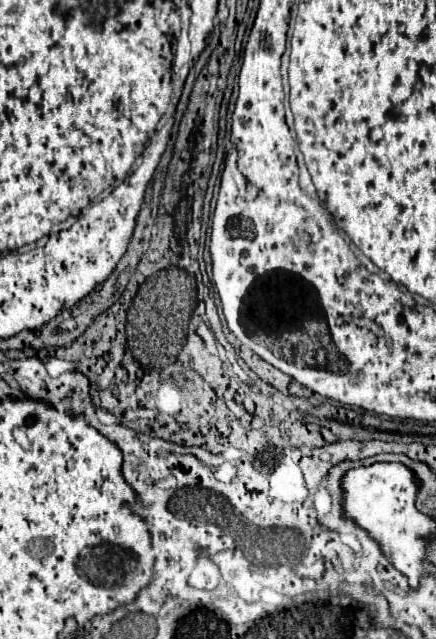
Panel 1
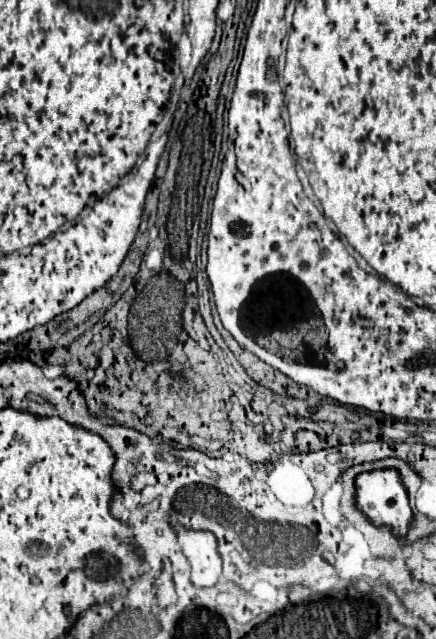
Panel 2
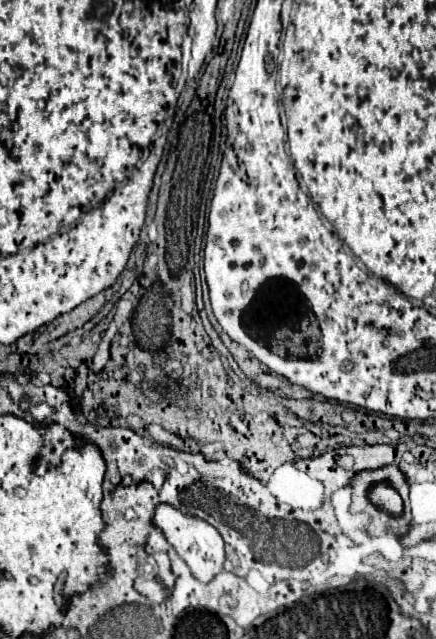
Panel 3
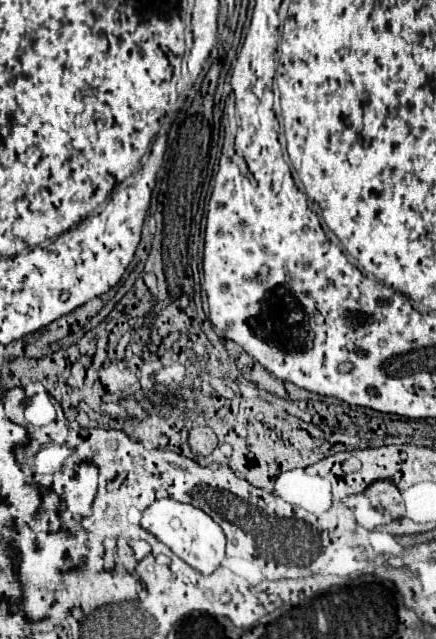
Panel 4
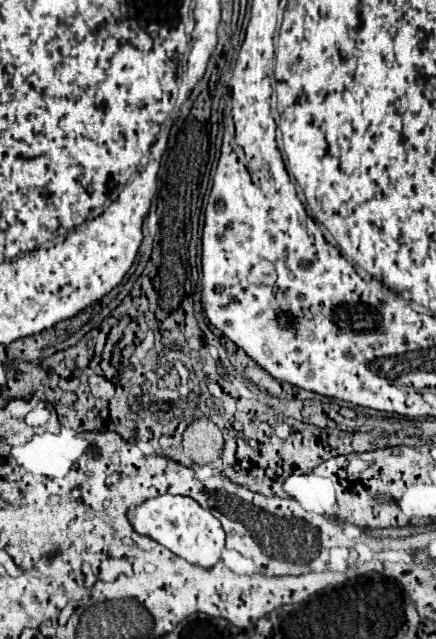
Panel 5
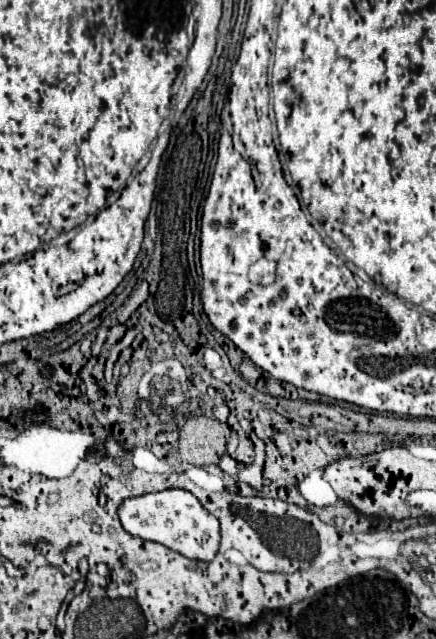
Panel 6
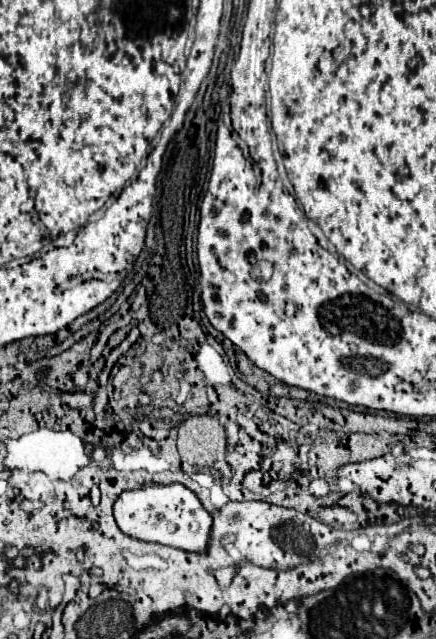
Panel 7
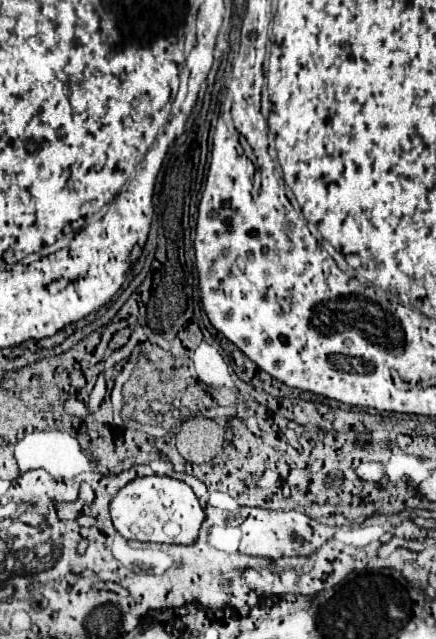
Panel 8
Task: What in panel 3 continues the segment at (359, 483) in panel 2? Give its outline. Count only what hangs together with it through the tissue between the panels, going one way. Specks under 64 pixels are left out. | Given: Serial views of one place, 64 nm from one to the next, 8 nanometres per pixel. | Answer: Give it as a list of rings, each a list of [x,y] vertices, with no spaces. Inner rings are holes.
[[[386,482],[376,484],[370,490],[370,500],[380,508],[390,514],[402,514],[402,500],[394,488],[390,488]]]

